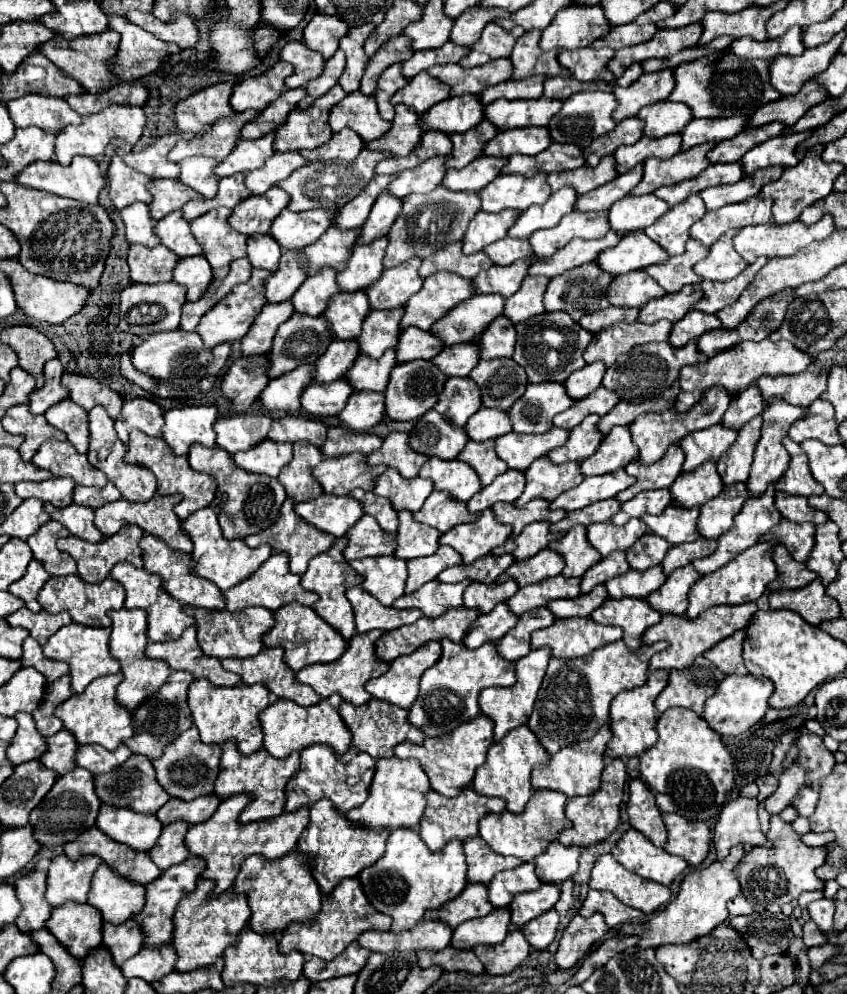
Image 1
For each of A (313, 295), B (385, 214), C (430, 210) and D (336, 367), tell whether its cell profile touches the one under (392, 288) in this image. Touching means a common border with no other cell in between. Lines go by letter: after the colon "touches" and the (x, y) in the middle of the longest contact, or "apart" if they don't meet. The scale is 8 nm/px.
A: apart
B: apart
C: touches (404, 261)
D: apart

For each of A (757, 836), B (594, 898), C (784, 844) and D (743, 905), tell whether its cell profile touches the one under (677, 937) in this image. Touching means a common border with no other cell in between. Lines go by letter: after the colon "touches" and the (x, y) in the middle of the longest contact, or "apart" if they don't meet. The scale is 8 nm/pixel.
A: touches (731, 848)
B: touches (634, 920)
C: touches (736, 872)
D: touches (728, 901)

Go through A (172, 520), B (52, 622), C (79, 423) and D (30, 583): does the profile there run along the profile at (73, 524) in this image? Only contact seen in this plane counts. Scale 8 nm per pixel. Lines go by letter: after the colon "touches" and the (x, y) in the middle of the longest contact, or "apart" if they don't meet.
A: touches (95, 525)
B: apart
C: apart
D: apart

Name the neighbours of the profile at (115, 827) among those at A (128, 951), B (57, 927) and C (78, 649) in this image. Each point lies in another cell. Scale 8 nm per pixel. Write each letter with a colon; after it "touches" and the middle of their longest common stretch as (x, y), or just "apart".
A: apart
B: apart
C: apart

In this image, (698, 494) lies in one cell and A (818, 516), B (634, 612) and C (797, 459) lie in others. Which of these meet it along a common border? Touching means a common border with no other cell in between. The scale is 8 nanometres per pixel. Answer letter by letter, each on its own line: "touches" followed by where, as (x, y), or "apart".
A: apart
B: apart
C: apart

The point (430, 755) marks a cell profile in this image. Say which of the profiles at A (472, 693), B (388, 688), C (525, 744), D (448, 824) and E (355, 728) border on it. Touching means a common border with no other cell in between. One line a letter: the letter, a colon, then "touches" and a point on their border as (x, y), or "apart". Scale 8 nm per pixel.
A: touches (454, 729)
B: apart
C: touches (480, 765)
D: touches (449, 796)
E: touches (406, 741)

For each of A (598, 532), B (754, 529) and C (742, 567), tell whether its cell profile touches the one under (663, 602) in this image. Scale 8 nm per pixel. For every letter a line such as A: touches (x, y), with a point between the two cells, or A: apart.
A: apart
B: touches (696, 569)
C: touches (687, 594)

